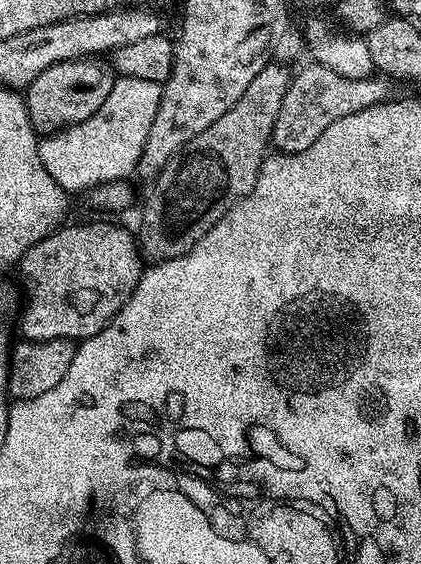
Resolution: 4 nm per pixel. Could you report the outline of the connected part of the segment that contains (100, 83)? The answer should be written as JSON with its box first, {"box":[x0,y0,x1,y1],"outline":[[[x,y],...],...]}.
{"box":[23,56,115,135],"outline":[[[97,56],[72,58],[71,60],[63,60],[59,64],[51,64],[51,68],[39,72],[39,76],[35,76],[35,80],[31,80],[31,84],[24,87],[23,90],[25,107],[31,116],[33,129],[42,135],[52,134],[95,116],[95,112],[99,112],[99,107],[103,105],[103,100],[107,100],[107,96],[111,96],[114,81],[115,71],[112,65]]]}

